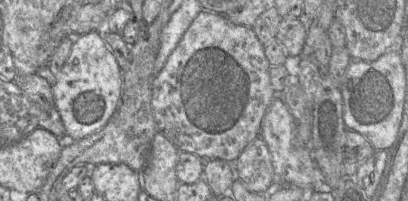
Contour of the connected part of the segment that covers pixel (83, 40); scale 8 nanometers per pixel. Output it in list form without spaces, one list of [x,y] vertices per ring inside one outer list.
[[[101,29],[98,31],[91,31],[89,33],[80,35],[73,43],[70,54],[69,54],[65,64],[63,65],[63,67],[61,68],[59,73],[54,78],[52,78],[53,79],[52,91],[53,91],[53,97],[54,97],[54,104],[55,104],[55,107],[57,108],[58,112],[60,113],[68,140],[74,140],[74,141],[80,140],[80,139],[98,131],[100,128],[102,128],[108,122],[108,120],[115,112],[115,110],[120,102],[121,93],[123,90],[123,76],[122,76],[123,72],[120,69],[114,55],[111,53],[111,51],[109,50],[108,46],[106,45],[104,39],[103,39],[103,33],[105,33],[105,32],[107,32],[107,31],[105,31],[104,29]]]

